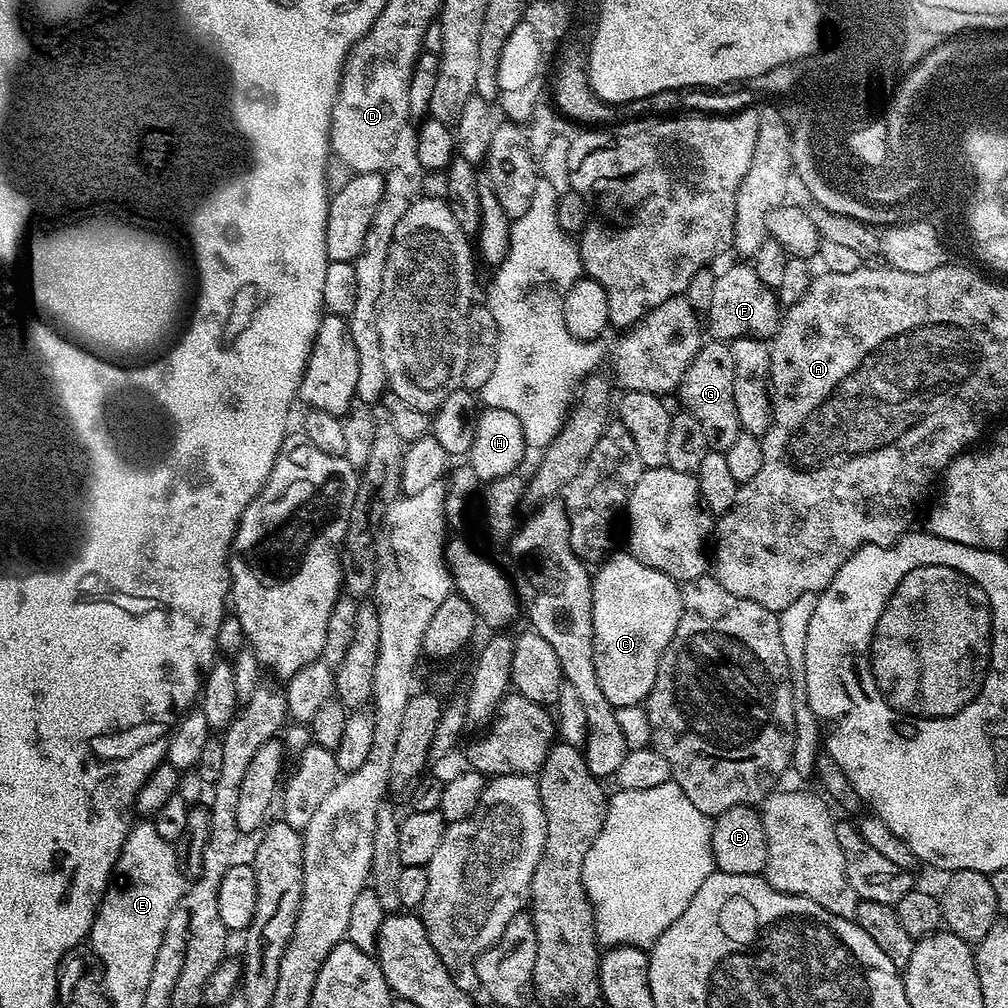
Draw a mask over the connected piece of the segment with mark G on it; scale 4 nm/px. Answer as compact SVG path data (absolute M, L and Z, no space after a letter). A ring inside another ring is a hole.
M722 340L706 342L698 350L690 370L682 378L678 397L683 411L694 414L695 420L706 434L706 442L713 452L730 450L734 438L740 433L738 406L734 406L734 354L731 343Z

